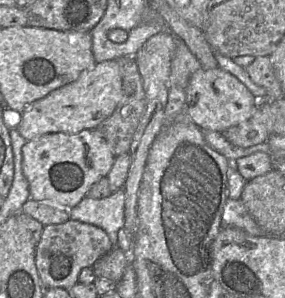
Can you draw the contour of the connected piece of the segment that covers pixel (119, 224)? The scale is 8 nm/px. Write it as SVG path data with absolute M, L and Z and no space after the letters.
M123 188L101 199L85 196L69 209L70 219L88 223L103 229L113 247L118 245L118 231L124 227L125 193Z

